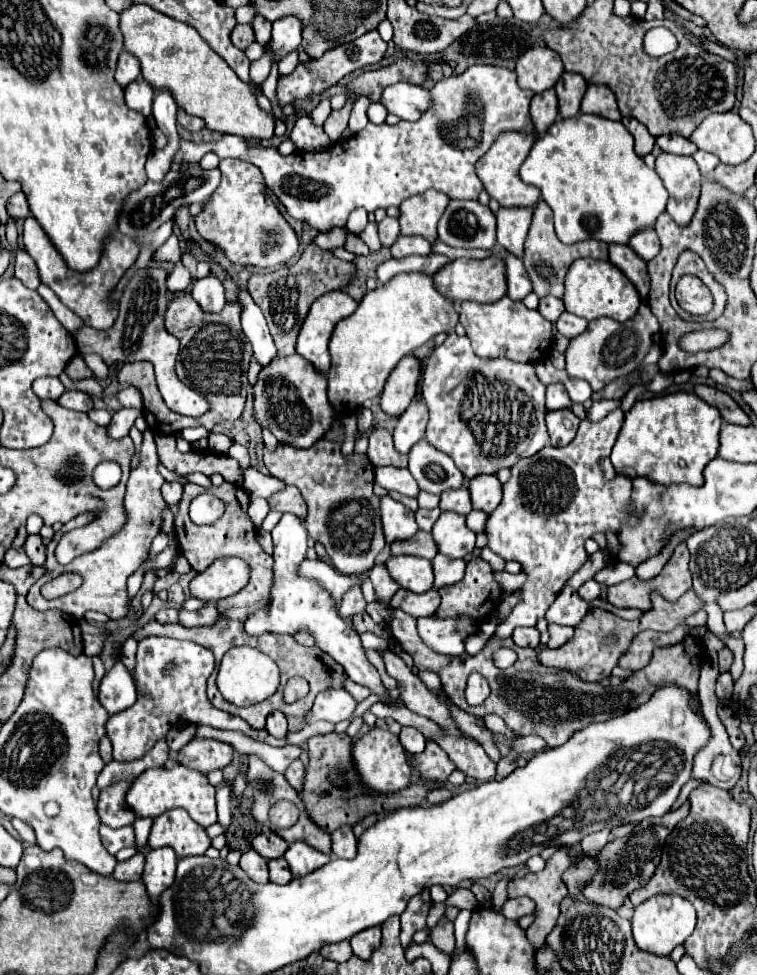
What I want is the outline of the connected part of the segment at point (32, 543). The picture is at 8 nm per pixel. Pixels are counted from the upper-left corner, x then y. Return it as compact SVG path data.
M28 535L26 539L26 545L24 545L30 561L34 565L44 565L46 561L46 547L42 545L42 537L40 535Z

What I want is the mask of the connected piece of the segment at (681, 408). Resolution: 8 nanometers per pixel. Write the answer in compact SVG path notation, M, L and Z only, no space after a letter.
M678 391L664 397L640 399L626 413L616 445L612 449L612 465L616 473L626 477L648 477L662 485L688 483L702 485L702 471L708 461L718 455L718 433L722 417L716 407L704 403L694 393Z

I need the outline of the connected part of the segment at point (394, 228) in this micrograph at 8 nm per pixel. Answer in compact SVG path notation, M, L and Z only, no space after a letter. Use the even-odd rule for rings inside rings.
M384 217L384 221L378 225L378 235L380 235L382 247L390 247L390 245L396 241L396 237L400 235L398 219L394 219L394 217Z

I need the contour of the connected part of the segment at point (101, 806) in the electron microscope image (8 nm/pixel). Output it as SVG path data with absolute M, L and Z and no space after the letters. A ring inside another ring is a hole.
M124 779L100 791L96 811L102 825L118 829L118 827L134 823L136 815L130 811L126 803L126 791L130 789L130 785L132 785L132 779Z

